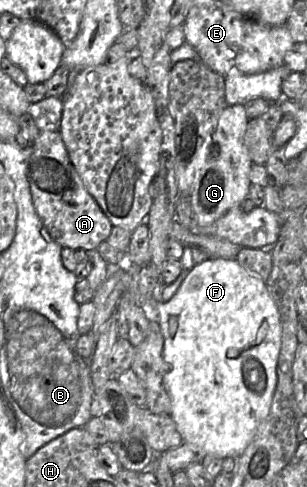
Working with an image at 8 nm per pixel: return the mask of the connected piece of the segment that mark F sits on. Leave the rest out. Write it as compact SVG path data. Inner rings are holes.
M208 258L197 263L190 270L183 270L186 276L173 297L156 305L155 317L164 338L163 345L163 385L171 400L171 413L184 443L195 448L199 455L220 458L238 458L252 440L255 431L269 413L277 383L277 363L281 349L281 322L276 303L271 297L265 281L242 267L236 259Z

